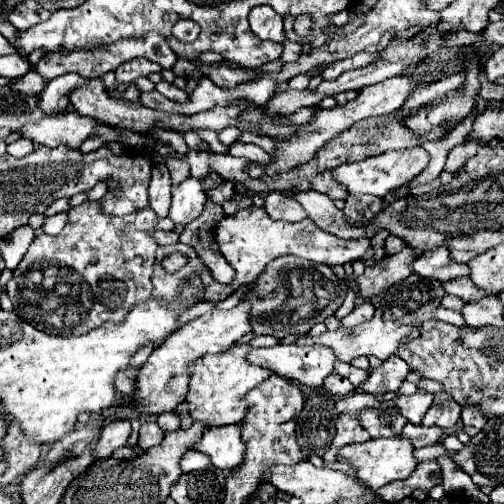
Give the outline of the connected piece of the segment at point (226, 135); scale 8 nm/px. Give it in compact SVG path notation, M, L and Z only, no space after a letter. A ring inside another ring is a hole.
M227 127L223 131L219 132L218 136L224 145L229 146L238 139L241 133L242 131L236 127Z

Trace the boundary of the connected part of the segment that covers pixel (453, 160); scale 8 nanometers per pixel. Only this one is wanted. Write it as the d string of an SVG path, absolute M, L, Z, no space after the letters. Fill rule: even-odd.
M465 141L465 143L461 143L461 145L455 145L455 147L449 151L449 155L447 155L445 169L447 169L447 171L453 171L453 173L459 171L459 167L463 167L463 163L465 163L467 159L471 159L471 157L477 153L477 149L483 147L483 145L487 145L487 143Z

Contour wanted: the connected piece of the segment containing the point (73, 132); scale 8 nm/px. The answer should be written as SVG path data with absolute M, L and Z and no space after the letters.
M65 113L61 117L45 117L37 123L29 123L21 129L21 133L45 147L79 147L93 133L93 121L79 113Z

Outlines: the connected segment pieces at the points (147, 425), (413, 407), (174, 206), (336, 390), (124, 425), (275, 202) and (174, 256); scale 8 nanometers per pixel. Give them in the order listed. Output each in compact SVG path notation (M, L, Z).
M145 421L141 425L141 431L139 431L139 447L141 449L151 449L151 447L159 445L163 438L164 432L156 422Z
M417 389L413 395L395 397L393 403L401 411L401 415L405 415L405 419L409 423L421 423L423 415L427 413L427 409L433 403L433 393L427 393L427 391Z
M187 177L175 191L173 191L173 201L169 209L169 219L175 221L177 225L191 223L195 221L207 201L207 193L203 189L203 179L205 177Z
M331 373L331 375L325 379L323 387L325 387L325 391L331 393L331 395L347 395L347 393L353 391L349 379L343 379L343 377L337 375L337 373Z
M113 419L109 421L99 437L99 443L95 445L95 457L97 459L107 459L111 453L119 447L127 445L127 439L131 435L131 421L129 419Z
M267 193L265 195L265 211L269 213L271 219L281 219L289 223L303 221L307 215L299 203L283 193Z
M175 252L167 255L161 263L162 267L170 273L179 271L187 261L187 256L182 253Z

